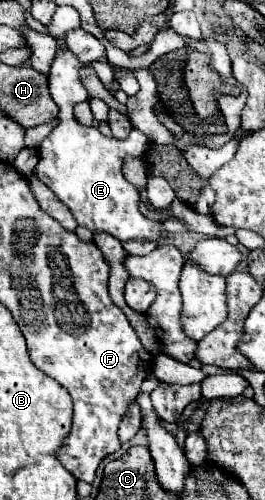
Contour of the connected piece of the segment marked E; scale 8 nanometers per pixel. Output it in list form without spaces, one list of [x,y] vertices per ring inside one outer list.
[[[63,42],[63,46],[55,54],[48,76],[51,97],[61,106],[61,122],[41,142],[39,164],[35,168],[35,174],[71,210],[79,226],[85,226],[91,232],[107,232],[121,242],[141,240],[161,244],[165,238],[163,222],[153,220],[139,210],[139,190],[131,182],[127,182],[127,178],[121,172],[123,160],[129,156],[141,157],[149,140],[139,130],[131,130],[127,140],[119,140],[115,136],[107,138],[99,132],[99,128],[83,126],[75,120],[75,104],[89,99],[88,92],[79,78],[81,66],[83,64],[79,62],[79,58]]]

